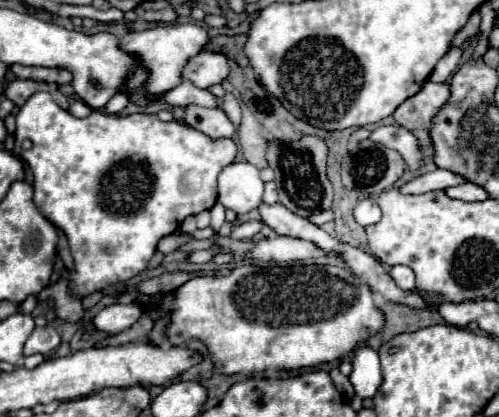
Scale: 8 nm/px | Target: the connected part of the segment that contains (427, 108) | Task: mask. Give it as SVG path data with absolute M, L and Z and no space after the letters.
M426 80L422 90L412 98L408 98L406 102L402 102L392 116L400 126L408 130L430 128L434 116L438 114L438 110L442 110L442 106L446 106L448 100L450 100L450 86L446 82L434 84Z

